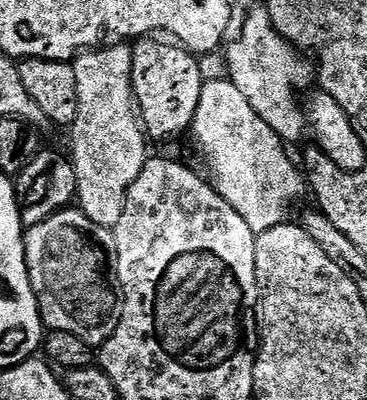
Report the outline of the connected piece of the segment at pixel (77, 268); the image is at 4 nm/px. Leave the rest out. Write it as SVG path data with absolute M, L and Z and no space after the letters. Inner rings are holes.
M80 207L61 209L25 229L25 258L46 330L71 331L94 347L105 344L121 318L117 252L112 229L91 223Z

